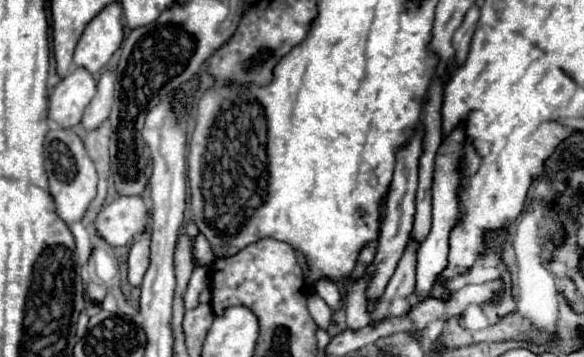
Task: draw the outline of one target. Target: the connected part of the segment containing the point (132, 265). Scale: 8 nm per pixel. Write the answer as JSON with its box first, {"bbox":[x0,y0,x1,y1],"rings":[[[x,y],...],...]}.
{"bbox":[128,228,150,286],"rings":[[[146,228],[146,232],[142,232],[142,236],[138,236],[130,248],[128,280],[132,286],[142,284],[148,266],[150,266],[150,228]]]}

